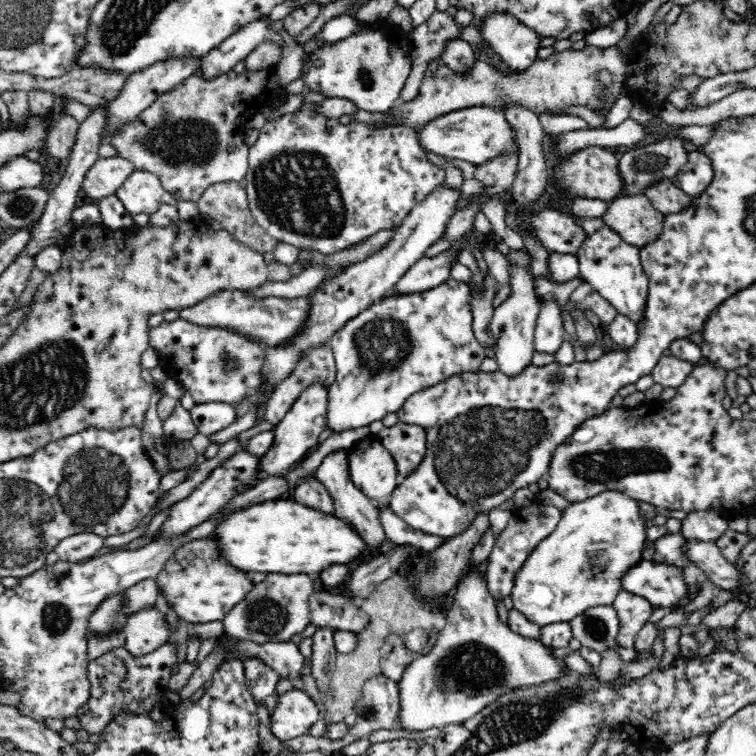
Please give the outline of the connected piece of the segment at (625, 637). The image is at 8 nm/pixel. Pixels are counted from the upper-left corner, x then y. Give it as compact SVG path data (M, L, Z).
M621 591L612 606L619 617L617 643L620 648L630 648L635 644L638 632L649 622L653 605L646 598Z

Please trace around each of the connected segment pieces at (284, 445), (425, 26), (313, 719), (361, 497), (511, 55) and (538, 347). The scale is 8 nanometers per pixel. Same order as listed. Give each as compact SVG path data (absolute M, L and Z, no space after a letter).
M321 384L308 386L298 400L292 404L292 408L286 416L273 428L274 442L272 446L259 457L259 471L255 478L257 485L264 478L282 476L300 465L306 457L306 452L316 446L318 436L327 428L328 388Z
M436 9L427 21L412 30L408 38L411 41L412 68L400 96L405 103L411 102L419 94L428 62L441 58L446 40L461 39L462 32L454 17L447 11Z
M293 688L281 695L277 694L276 697L278 700L277 705L271 708L270 729L280 741L308 735L308 730L322 718L320 717L320 710L318 710L316 702L305 691Z
M340 448L324 456L315 471L315 477L326 486L327 491L333 498L334 514L338 518L346 520L346 523L352 525L358 531L358 535L364 539L366 551L370 551L370 554L366 554L363 561L368 561L382 554L391 543L383 529L378 508L352 483L352 477L350 477L350 471L348 471L348 452L349 449Z
M508 12L487 14L479 31L511 70L522 72L538 58L540 35Z
M543 298L535 328L535 350L538 352L556 353L564 342L564 310L558 301Z

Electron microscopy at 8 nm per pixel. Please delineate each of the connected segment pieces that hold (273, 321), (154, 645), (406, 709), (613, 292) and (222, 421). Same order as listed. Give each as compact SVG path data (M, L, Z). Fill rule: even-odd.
M220 290L212 296L208 296L202 302L196 302L194 306L182 308L179 318L202 326L215 326L224 329L234 329L254 341L262 341L269 346L280 346L284 342L290 342L298 332L302 332L302 326L308 322L310 316L310 301L304 296L298 298L262 298L255 300L246 290Z
M146 608L131 615L125 624L125 650L133 656L150 654L168 643L171 627L161 610Z
M483 567L476 568L476 570L472 571L466 571L461 577L457 587L454 589L452 598L451 605L444 613L444 616L446 616L446 624L440 629L438 640L436 640L434 647L426 655L418 654L418 657L406 666L406 670L404 670L404 674L402 674L400 682L398 682L398 689L400 689L400 729L425 731L428 728L441 729L446 725L460 724L470 720L470 718L474 718L475 715L484 710L488 704L496 702L499 696L510 692L512 689L520 689L528 685L539 685L546 681L555 681L557 678L563 677L568 671L572 671L566 667L566 664L563 661L562 652L552 650L546 647L541 641L536 641L536 639L530 639L516 634L508 625L499 620L497 600L489 592L488 582Z
M606 224L594 234L586 236L584 244L575 252L582 280L593 286L620 314L637 324L644 316L649 280L641 265L639 247L625 242Z
M226 402L195 404L189 412L199 432L205 435L220 432L237 418L235 405Z

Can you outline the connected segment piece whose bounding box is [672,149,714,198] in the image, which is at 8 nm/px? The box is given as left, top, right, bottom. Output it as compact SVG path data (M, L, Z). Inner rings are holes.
M691 150L688 163L672 178L672 182L690 197L700 194L714 178L711 161L700 151Z

